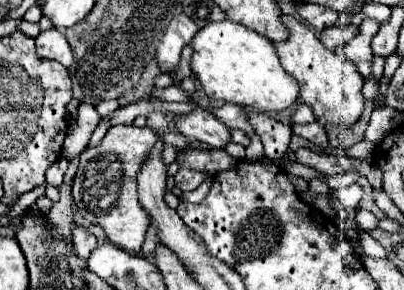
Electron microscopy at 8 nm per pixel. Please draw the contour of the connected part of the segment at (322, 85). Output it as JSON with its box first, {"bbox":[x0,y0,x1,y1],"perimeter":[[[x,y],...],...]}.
{"bbox":[274,16,364,130],"perimeter":[[[282,16],[282,22],[290,30],[290,38],[286,42],[278,42],[274,46],[276,46],[278,58],[284,66],[284,70],[294,80],[298,80],[298,86],[300,86],[298,100],[312,108],[316,120],[322,122],[324,128],[334,124],[342,130],[348,130],[352,124],[356,124],[360,120],[362,110],[364,110],[364,96],[362,96],[364,78],[362,78],[362,74],[358,74],[356,66],[350,60],[342,58],[336,52],[326,50],[308,26],[300,24],[292,16]]]}

